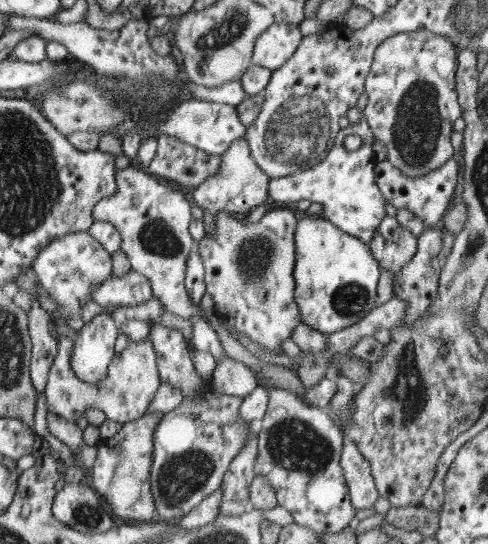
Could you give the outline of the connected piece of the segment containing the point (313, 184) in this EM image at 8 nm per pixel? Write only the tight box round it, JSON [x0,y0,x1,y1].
[268,116,386,243]

